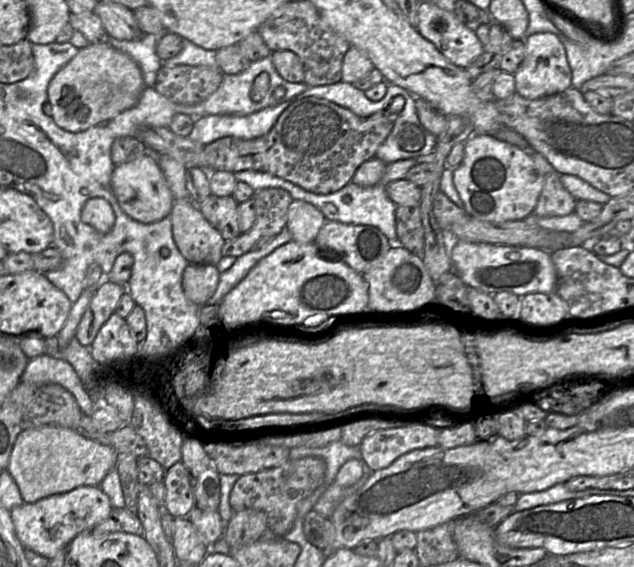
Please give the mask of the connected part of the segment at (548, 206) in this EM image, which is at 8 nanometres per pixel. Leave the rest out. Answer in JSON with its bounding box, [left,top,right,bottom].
[529,150,576,217]

